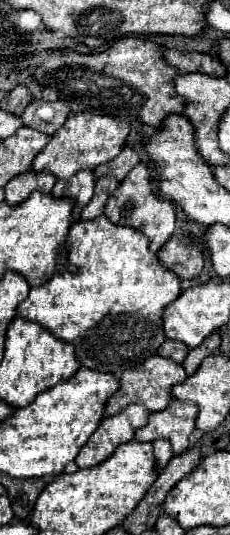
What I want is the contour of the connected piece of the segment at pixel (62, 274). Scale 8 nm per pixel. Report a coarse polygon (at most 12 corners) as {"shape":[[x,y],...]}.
{"shape":[[70,227],[16,315],[120,377],[166,341],[182,283],[138,229]]}

